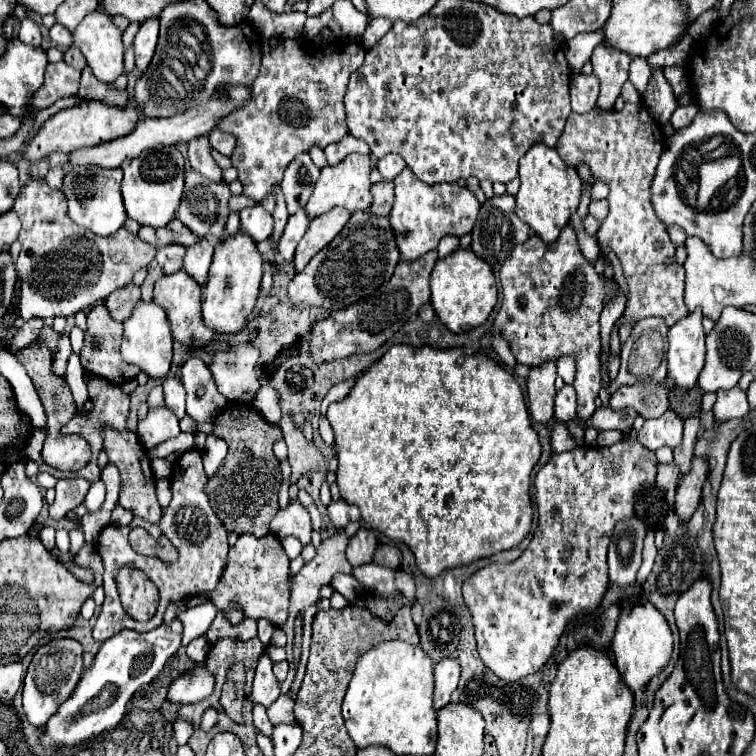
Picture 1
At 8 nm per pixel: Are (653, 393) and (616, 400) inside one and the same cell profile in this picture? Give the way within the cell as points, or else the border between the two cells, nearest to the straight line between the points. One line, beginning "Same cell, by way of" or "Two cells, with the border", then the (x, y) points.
Same cell, by way of (635, 397)

